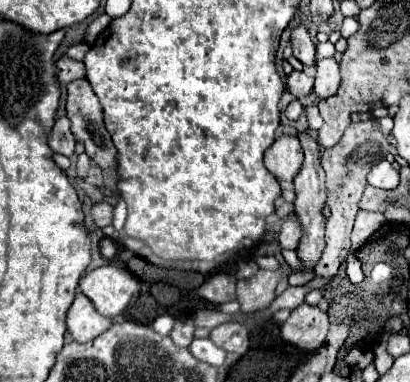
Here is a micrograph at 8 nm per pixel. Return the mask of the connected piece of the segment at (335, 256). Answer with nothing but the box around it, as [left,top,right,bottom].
[314,119,390,277]

